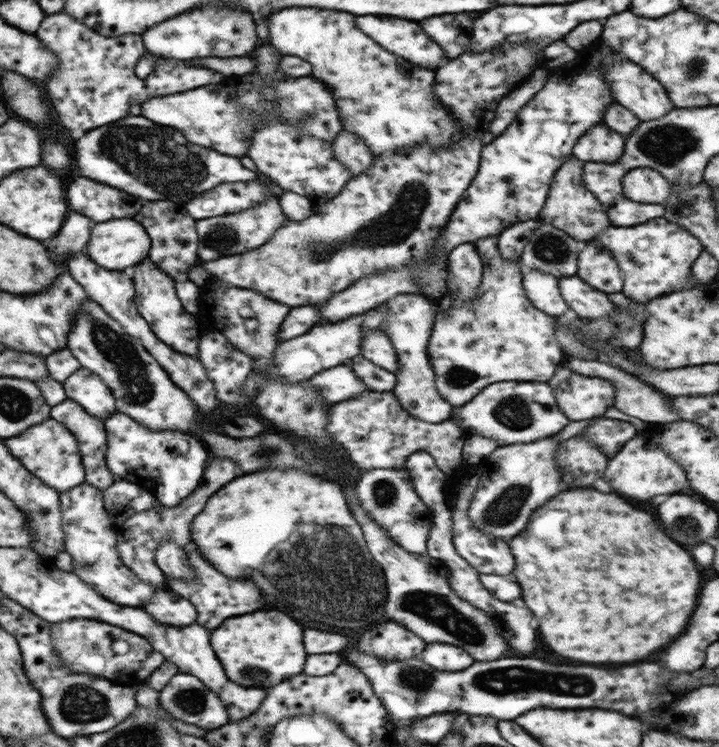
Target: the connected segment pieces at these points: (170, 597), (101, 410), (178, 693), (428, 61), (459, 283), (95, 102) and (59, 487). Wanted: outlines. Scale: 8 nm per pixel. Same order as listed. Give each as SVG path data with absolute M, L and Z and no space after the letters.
M167 589L160 590L144 607L158 623L178 628L196 622L196 608L186 598Z
M86 368L72 373L64 382L63 387L68 399L83 405L92 416L106 422L108 416L116 413L112 391L100 377Z
M176 673L168 682L168 686L159 692L159 697L160 707L174 719L182 720L182 722L195 724L208 731L229 723L227 706L216 693L212 692L212 689L206 688L197 676Z
M356 16L356 26L374 41L378 42L382 48L392 52L396 56L410 60L421 68L435 71L442 64L447 62L446 51L440 45L434 42L434 39L428 38L426 32L422 30L420 24L410 22L410 20L398 20L392 16Z
M470 242L458 244L448 256L448 289L454 298L470 302L478 294L482 282L484 263L475 245Z
M64 12L47 15L35 34L58 55L56 74L44 78L42 84L55 109L58 123L75 135L78 130L92 130L127 118L134 104L140 105L156 96L180 94L206 84L216 84L224 78L208 68L190 68L188 64L172 60L166 64L166 60L158 58L160 66L153 67L154 74L140 80L134 72L136 60L140 60L146 50L140 35L102 36Z
M54 418L27 428L22 434L4 439L12 456L21 461L44 484L51 485L59 493L70 490L86 480L82 452L74 433Z

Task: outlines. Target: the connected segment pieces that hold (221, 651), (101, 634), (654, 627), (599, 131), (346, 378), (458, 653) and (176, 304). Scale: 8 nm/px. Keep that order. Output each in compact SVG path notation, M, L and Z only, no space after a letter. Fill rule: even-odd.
M252 612L246 616L234 616L222 622L210 634L212 648L222 662L226 676L246 688L270 688L304 670L308 654L302 644L302 626L290 616L272 612Z
M72 619L54 624L53 645L60 655L60 661L68 665L72 673L86 673L94 677L104 677L116 684L134 686L146 681L161 664L164 656L156 652L148 640L138 634L128 634L122 628L110 626L106 621L92 619ZM130 646L130 656L128 656Z
M570 490L570 492L562 492L560 496L556 496L556 500L550 500L548 504L544 504L542 508L538 508L530 522L528 528L524 532L516 535L509 541L509 547L516 561L516 570L512 578L518 578L518 584L522 586L522 598L528 604L528 608L534 612L534 616L540 620L540 632L542 636L546 636L544 640L550 644L550 648L566 658L572 660L580 660L580 662L590 662L590 664L618 664L618 662L636 662L636 660L646 660L650 654L666 648L670 642L674 642L688 626L688 620L698 604L698 594L702 588L702 580L700 580L700 570L696 566L696 562L692 560L692 556L688 554L688 550L684 550L680 544L676 544L674 540L670 540L656 524L656 520L642 510L632 508L630 504L626 504L622 498L614 496L614 494L604 494L598 490Z
M603 122L588 128L573 147L573 156L586 162L614 163L623 154L627 140Z
M345 365L315 374L308 380L308 383L320 389L320 395L328 404L356 398L368 390L368 385L360 380L354 370Z
M428 644L419 657L426 664L448 672L464 670L475 661L464 649L452 644Z
M148 258L134 265L134 277L131 279L135 286L135 303L138 312L150 325L151 331L172 349L198 359L200 344L198 336L201 336L198 329L199 320L196 319L195 314L184 312L184 306L182 306L174 288L176 280Z

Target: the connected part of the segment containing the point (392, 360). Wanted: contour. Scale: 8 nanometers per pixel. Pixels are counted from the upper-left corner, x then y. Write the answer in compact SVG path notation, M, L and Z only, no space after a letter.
M366 330L364 333L366 333L366 338L362 342L360 356L396 375L399 364L398 353L396 353L390 337L386 335L385 331L380 330Z

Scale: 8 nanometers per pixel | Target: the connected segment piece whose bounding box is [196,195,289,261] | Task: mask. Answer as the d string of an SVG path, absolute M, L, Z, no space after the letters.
M270 195L266 201L260 201L260 204L254 207L223 216L198 220L196 222L197 254L201 261L206 261L218 260L222 256L232 256L232 254L242 254L246 250L254 250L254 248L266 244L272 238L272 234L275 234L288 222L289 218L282 211L276 195Z

